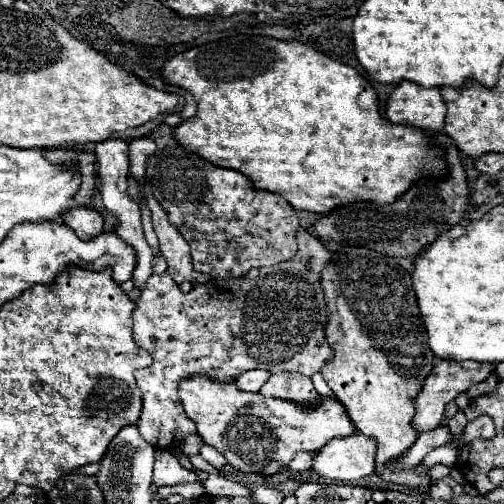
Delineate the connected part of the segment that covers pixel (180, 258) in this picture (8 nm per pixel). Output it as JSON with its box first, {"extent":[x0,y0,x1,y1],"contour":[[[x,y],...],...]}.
{"extent":[144,182,211,284],"contour":[[[146,182],[144,184],[144,194],[146,194],[146,202],[148,202],[148,208],[152,212],[152,224],[154,224],[154,232],[160,240],[160,250],[162,250],[162,256],[166,258],[168,262],[168,274],[180,284],[184,280],[188,282],[204,282],[204,280],[211,280],[211,277],[196,272],[194,266],[192,266],[192,258],[190,258],[190,246],[188,242],[182,238],[182,234],[178,232],[176,226],[172,226],[168,222],[168,214],[166,210],[162,208],[160,202],[156,202],[154,194],[152,194],[152,188],[150,184]]]}

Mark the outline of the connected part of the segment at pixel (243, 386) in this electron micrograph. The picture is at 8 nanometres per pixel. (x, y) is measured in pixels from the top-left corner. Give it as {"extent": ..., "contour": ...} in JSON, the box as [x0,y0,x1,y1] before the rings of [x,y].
{"extent":[236,370,270,392],"contour":[[[248,370],[236,380],[236,386],[240,390],[246,390],[246,392],[258,392],[260,386],[268,380],[268,376],[270,374],[264,372],[264,370]]]}

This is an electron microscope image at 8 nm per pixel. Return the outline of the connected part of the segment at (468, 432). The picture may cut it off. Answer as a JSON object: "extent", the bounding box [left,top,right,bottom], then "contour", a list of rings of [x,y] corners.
{"extent":[450,416,496,448],"contour":[[[480,416],[480,418],[476,418],[476,420],[472,420],[472,422],[466,424],[464,432],[460,434],[460,438],[454,438],[454,436],[452,436],[450,444],[452,444],[454,448],[462,448],[462,446],[470,444],[472,440],[478,440],[478,438],[490,440],[490,438],[494,438],[494,436],[496,436],[496,430],[494,430],[492,418]]]}

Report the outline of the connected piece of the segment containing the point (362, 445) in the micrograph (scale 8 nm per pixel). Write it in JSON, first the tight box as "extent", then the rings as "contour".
{"extent":[312,432,376,482],"contour":[[[356,432],[346,438],[332,438],[312,460],[312,472],[340,482],[358,482],[370,476],[376,456],[376,442]]]}

